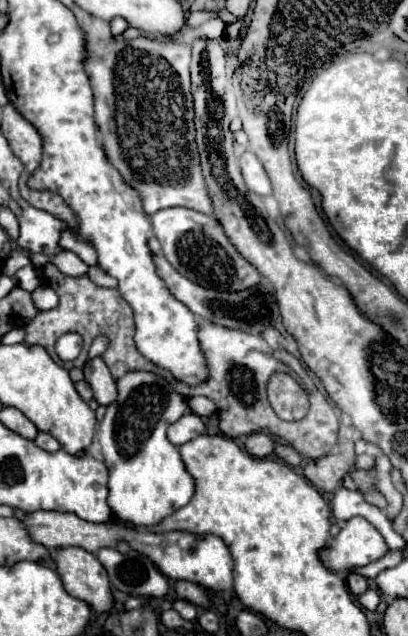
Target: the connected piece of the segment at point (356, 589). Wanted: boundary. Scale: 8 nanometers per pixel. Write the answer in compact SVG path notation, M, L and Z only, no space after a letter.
M348 574L348 588L354 596L360 596L368 590L368 580L360 574Z

